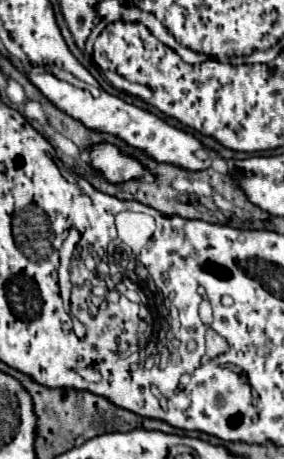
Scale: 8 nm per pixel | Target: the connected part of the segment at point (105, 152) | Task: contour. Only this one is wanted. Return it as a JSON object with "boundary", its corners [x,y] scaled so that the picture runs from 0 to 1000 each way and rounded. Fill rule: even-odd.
{"boundary":[[[352,312],[317,325],[317,359],[359,373],[366,390],[380,390],[387,399],[423,399],[514,381],[514,368],[479,346],[423,333],[415,320],[387,312]]]}

